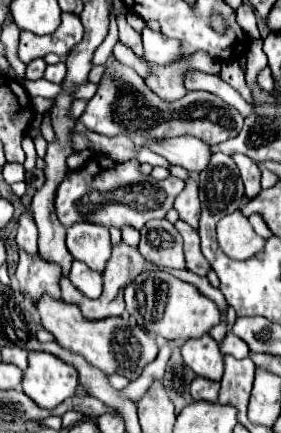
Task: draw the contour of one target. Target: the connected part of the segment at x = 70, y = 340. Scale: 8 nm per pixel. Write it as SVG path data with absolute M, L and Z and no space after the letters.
M41 296L37 300L37 312L41 316L41 326L55 336L55 340L67 348L69 352L81 354L91 366L99 368L105 374L121 374L129 380L137 380L143 368L157 358L157 344L147 332L131 324L127 318L103 318L103 320L87 320L79 306L69 304L65 300L57 300L51 296Z

